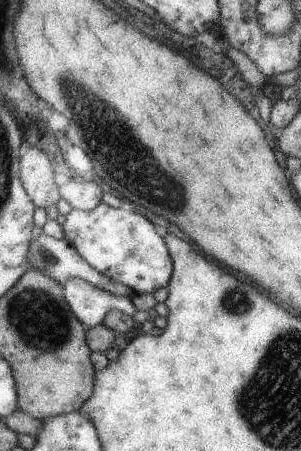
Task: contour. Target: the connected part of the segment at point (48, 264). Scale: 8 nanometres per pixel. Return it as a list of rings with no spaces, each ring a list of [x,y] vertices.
[[[42,232],[37,236],[37,239],[34,239],[31,242],[28,258],[32,268],[46,273],[48,276],[51,276],[62,284],[69,278],[74,277],[84,279],[86,282],[122,298],[132,298],[135,294],[131,288],[116,282],[114,279],[102,274],[99,270],[96,270],[96,268],[94,268],[94,266],[78,252],[78,249],[67,238],[57,239]]]

